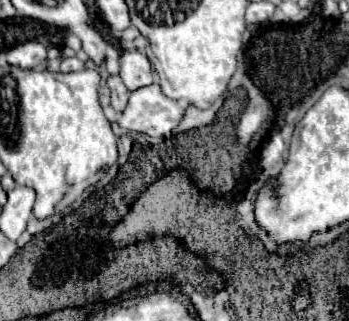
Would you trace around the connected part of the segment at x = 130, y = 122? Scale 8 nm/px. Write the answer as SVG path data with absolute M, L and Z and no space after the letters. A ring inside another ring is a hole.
M157 84L131 92L129 104L119 118L119 126L147 136L169 134L183 118L185 106L167 98Z

